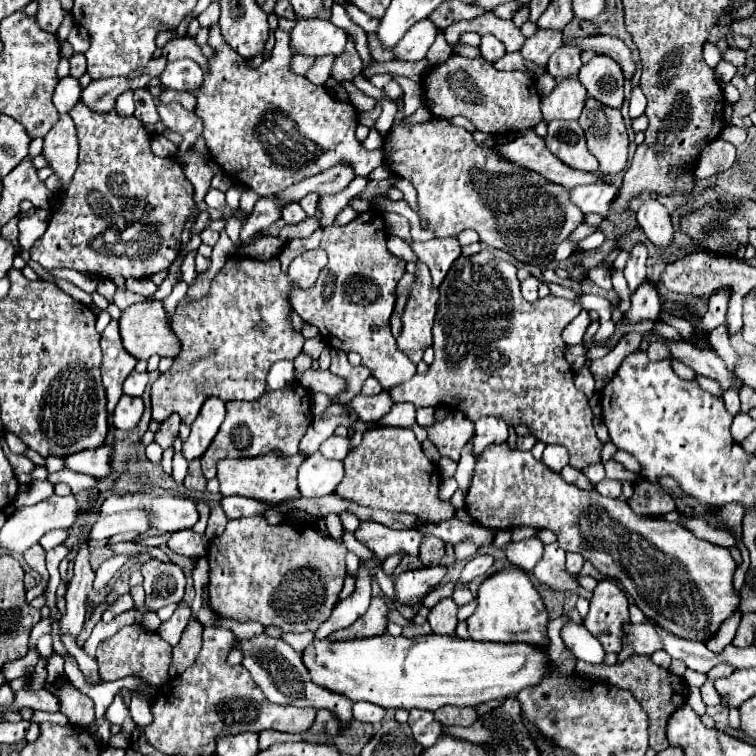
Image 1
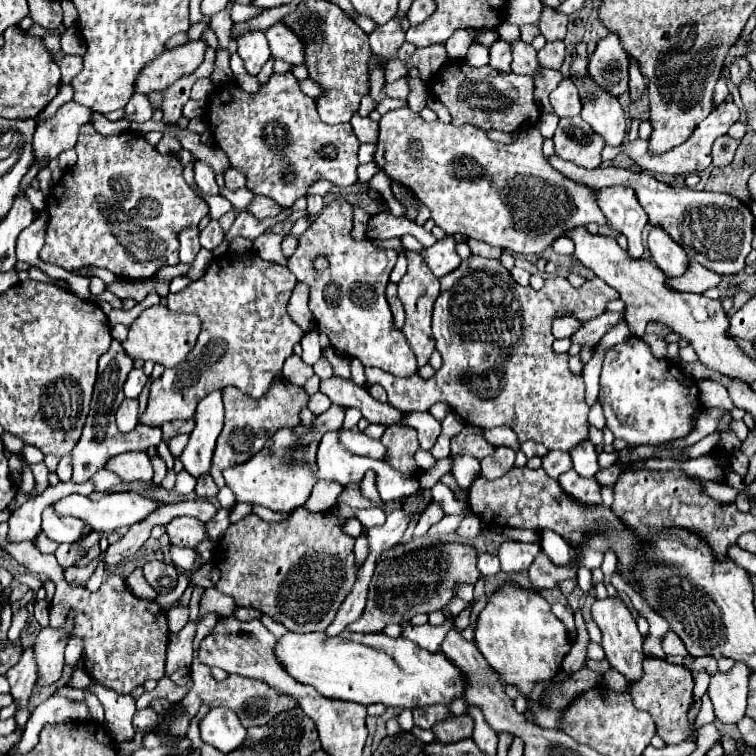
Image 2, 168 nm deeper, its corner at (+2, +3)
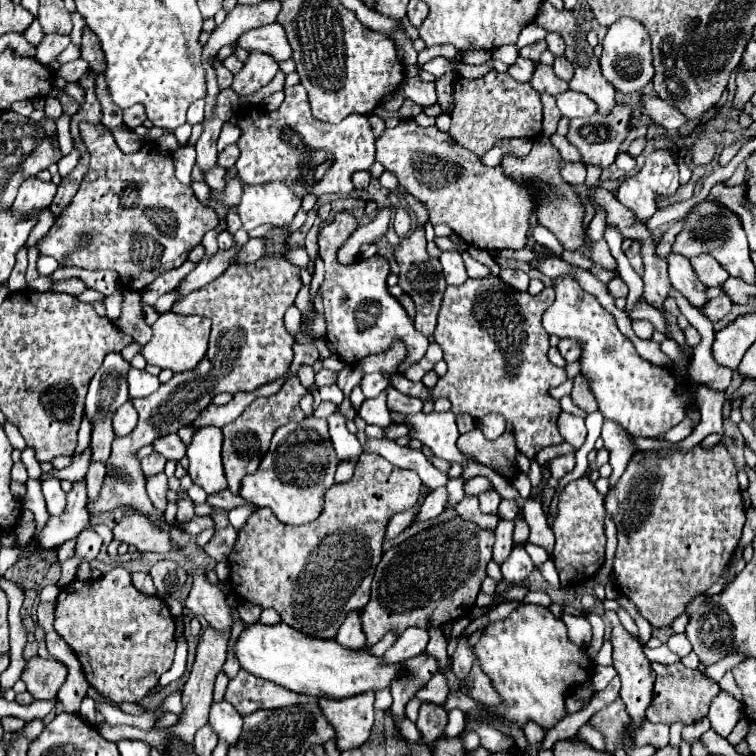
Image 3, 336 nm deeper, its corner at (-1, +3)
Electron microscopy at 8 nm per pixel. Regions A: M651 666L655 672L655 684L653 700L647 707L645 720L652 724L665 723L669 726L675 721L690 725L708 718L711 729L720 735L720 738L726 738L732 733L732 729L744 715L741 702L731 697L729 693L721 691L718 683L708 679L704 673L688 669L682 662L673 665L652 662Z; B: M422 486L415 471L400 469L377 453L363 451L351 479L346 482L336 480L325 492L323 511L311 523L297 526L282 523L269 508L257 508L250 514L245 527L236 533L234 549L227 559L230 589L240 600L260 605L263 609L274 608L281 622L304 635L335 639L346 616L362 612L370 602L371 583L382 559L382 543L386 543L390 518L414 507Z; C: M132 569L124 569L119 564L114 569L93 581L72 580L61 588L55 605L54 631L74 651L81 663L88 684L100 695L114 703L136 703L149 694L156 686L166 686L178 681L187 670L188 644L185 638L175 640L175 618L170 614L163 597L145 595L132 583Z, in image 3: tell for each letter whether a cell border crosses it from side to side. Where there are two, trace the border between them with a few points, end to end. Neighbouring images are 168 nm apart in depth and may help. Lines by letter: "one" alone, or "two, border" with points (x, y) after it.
A: two, border (720, 690), (709, 704), (707, 717)
B: one
C: two, border (177, 640), (172, 664), (159, 678), (159, 684)

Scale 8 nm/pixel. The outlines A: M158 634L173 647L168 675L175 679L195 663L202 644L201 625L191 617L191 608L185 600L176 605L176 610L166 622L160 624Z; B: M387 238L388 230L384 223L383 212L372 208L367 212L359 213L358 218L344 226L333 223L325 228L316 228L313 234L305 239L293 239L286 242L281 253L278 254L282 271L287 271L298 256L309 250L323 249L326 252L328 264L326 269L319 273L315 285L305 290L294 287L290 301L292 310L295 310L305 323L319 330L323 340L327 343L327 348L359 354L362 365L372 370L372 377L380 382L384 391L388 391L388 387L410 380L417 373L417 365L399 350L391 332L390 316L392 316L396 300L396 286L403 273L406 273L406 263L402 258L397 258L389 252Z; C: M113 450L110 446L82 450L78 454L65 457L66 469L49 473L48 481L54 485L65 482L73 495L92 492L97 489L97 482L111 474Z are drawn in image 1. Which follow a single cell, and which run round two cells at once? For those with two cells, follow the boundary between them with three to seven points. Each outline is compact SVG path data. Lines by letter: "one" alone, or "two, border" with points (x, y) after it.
A: two, border (191, 618), (186, 623), (181, 637), (174, 647)
B: one
C: two, border (66, 469), (81, 471), (97, 478)

